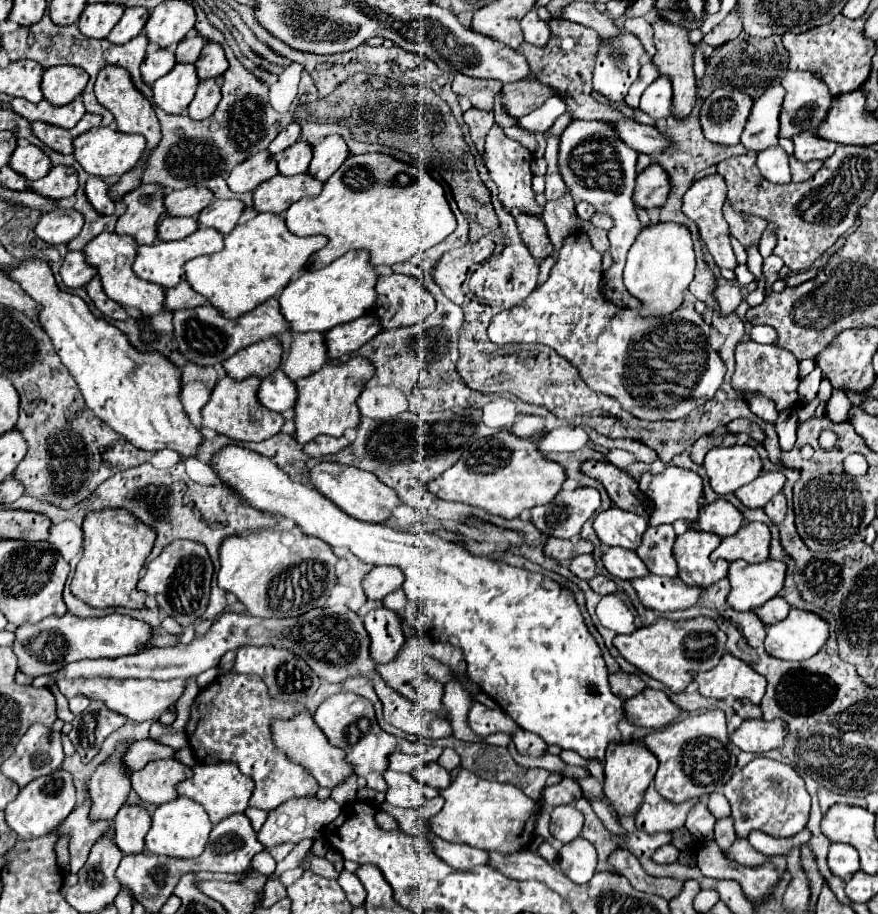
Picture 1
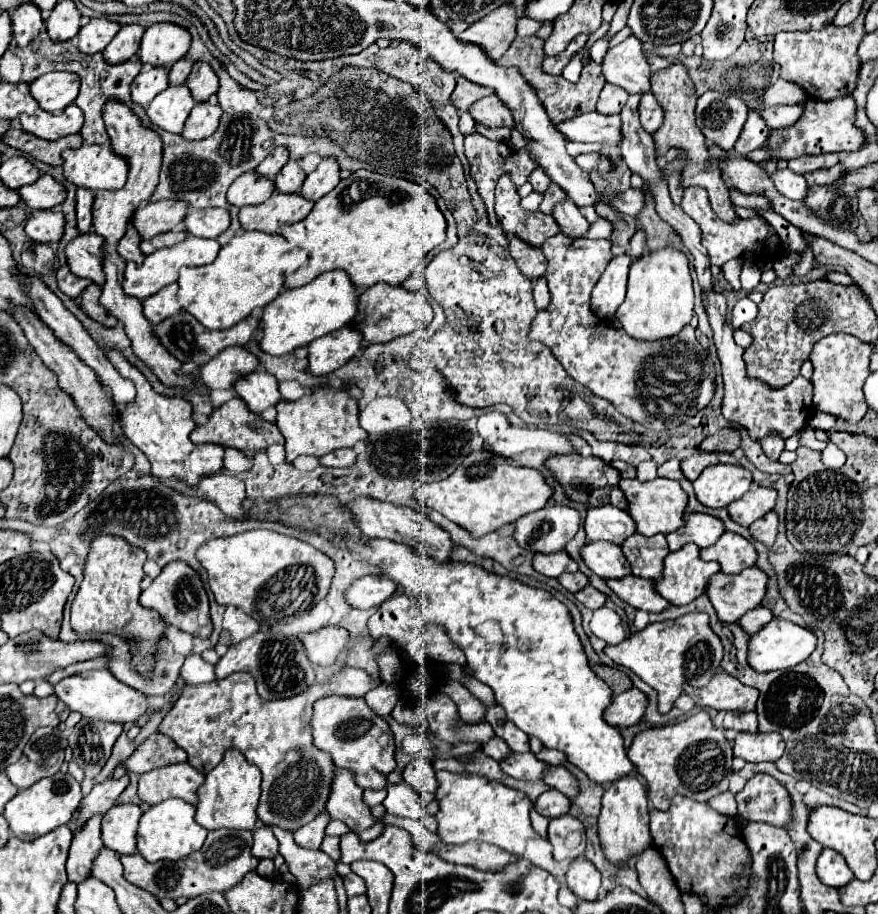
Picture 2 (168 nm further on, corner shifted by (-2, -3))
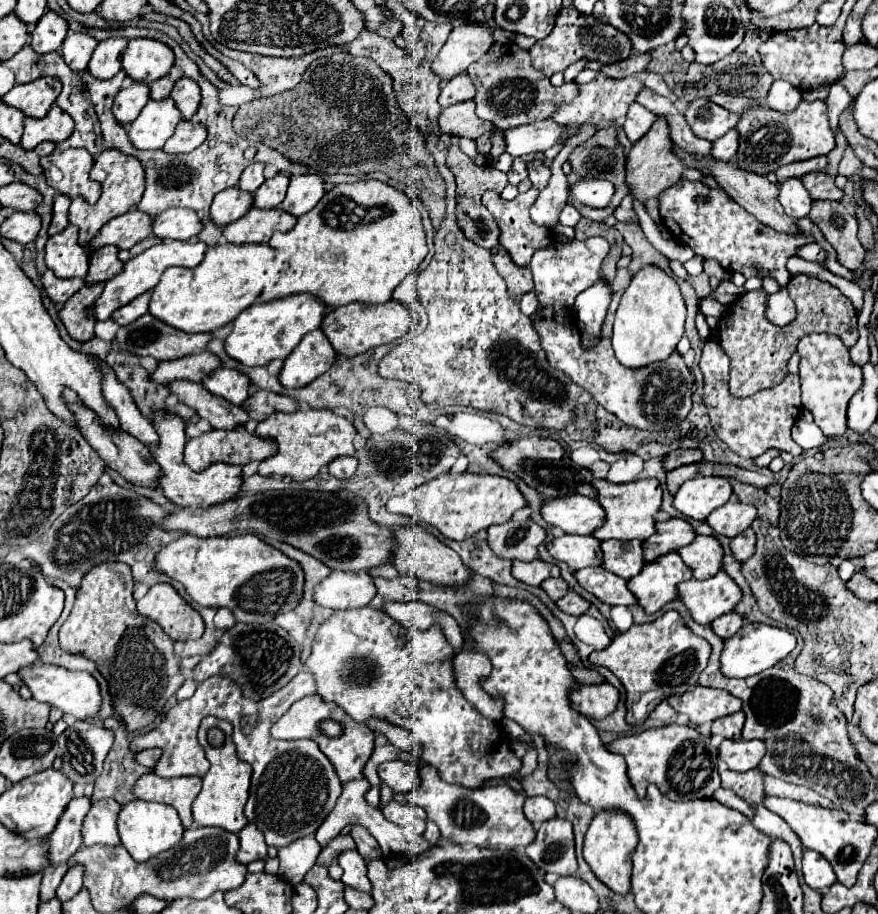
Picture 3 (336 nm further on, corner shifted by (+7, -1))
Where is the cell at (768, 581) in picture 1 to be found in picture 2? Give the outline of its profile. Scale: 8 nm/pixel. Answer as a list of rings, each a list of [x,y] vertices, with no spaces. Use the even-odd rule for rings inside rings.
[[[752,566],[738,574],[714,574],[706,594],[722,622],[738,622],[748,610],[760,606],[766,596],[766,588],[768,574],[758,566]]]

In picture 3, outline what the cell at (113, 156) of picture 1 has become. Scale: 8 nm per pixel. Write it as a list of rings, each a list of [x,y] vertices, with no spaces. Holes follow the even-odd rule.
[[[69,148],[53,152],[41,158],[41,166],[47,174],[47,184],[59,194],[69,198],[81,196],[87,204],[95,204],[95,200],[99,200],[99,184],[89,180],[93,158],[87,150]]]

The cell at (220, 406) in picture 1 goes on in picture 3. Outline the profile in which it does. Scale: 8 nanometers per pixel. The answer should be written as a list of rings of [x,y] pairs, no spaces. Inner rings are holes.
[[[211,430],[209,434],[191,438],[185,446],[185,464],[195,472],[205,470],[207,466],[211,466],[211,462],[243,466],[247,462],[261,462],[271,456],[275,456],[275,442],[255,438],[255,434],[249,434],[247,430]]]

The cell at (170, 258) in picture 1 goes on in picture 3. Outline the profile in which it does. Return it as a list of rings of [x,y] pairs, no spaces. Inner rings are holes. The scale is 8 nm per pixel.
[[[167,240],[167,242],[159,242],[157,246],[145,250],[143,254],[135,256],[133,260],[125,262],[123,266],[123,272],[117,274],[115,278],[111,278],[111,282],[105,284],[101,296],[95,300],[95,306],[93,306],[93,312],[95,312],[95,320],[107,320],[109,314],[125,304],[129,304],[133,298],[137,298],[139,294],[147,292],[147,290],[153,290],[155,288],[155,282],[159,282],[161,274],[171,268],[171,266],[181,266],[181,268],[195,268],[201,264],[203,260],[203,254],[205,254],[205,244],[203,242],[197,242],[197,244],[191,244],[191,242],[177,242],[177,240]]]

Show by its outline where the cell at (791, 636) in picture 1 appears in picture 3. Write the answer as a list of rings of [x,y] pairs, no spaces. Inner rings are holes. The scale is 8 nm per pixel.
[[[745,624],[735,636],[723,642],[723,650],[719,656],[721,662],[721,674],[727,678],[749,678],[759,674],[761,670],[771,668],[777,664],[781,658],[785,658],[793,648],[797,640],[795,634],[777,626],[767,626],[767,624]]]

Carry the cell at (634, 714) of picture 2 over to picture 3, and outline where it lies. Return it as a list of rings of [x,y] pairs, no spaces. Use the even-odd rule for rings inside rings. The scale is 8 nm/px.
[[[603,682],[603,684],[579,686],[571,690],[569,700],[571,700],[571,708],[579,710],[579,714],[583,716],[605,718],[607,714],[611,714],[611,710],[615,710],[619,702],[619,692],[611,684]]]

